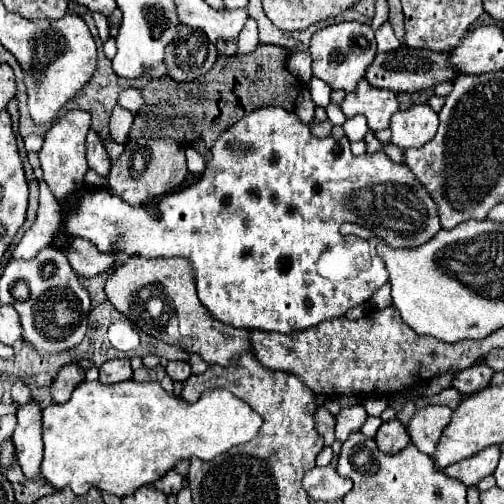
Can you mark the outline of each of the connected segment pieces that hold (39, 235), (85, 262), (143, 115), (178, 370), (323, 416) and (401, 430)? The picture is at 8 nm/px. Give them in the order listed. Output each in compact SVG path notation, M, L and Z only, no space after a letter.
M40 178L40 210L34 226L22 236L22 240L14 246L12 258L32 258L38 250L52 244L58 228L62 226L62 212L52 196L48 184Z
M72 238L66 246L66 256L70 260L72 270L78 276L96 276L108 272L114 266L114 254L104 254L96 250L96 246L84 238Z
M260 44L252 54L246 56L220 56L212 70L192 82L176 82L168 76L152 80L142 90L144 106L134 118L128 142L138 138L172 138L186 148L198 138L206 144L206 150L210 150L216 138L228 130L228 126L256 108L280 106L290 112L302 84L288 72L286 56L288 50L282 46Z
M168 362L166 372L172 380L184 382L190 376L190 362Z
M321 406L316 411L315 420L316 429L323 437L325 446L331 446L336 440L334 416L324 406Z
M394 418L390 422L382 422L374 440L376 440L378 448L386 454L396 454L396 452L404 450L404 446L410 444L410 436L398 418Z

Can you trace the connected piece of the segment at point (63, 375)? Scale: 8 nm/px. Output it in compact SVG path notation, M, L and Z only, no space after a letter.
M78 364L62 366L58 376L52 382L52 398L54 398L54 402L58 402L58 404L68 402L68 398L72 396L72 390L82 380L84 380L84 368L80 368Z

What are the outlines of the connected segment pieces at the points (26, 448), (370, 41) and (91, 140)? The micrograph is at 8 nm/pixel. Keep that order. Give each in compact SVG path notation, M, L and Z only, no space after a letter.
M32 398L28 406L18 406L16 410L16 430L12 434L18 464L26 478L40 478L42 462L42 408L38 398Z
M338 22L326 28L320 28L310 40L310 56L312 56L312 72L316 78L324 80L330 88L338 88L344 92L352 92L360 78L364 78L368 64L376 54L374 30L368 24L360 22Z
M94 130L88 132L86 158L88 158L88 166L90 166L98 176L108 176L108 172L110 172L110 156L108 156L106 148L102 146L100 136L98 136Z

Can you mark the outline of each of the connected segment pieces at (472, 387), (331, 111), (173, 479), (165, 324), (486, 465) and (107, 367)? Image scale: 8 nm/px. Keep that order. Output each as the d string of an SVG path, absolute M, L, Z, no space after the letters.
M474 364L470 368L464 368L460 370L454 380L452 380L452 388L456 388L458 392L462 394L472 394L480 388L486 388L490 384L490 378L492 378L492 370L484 364Z
M330 102L328 106L326 106L326 112L328 112L328 120L336 126L336 124L344 124L346 122L346 116L344 116L344 112L340 110L340 106L338 104L334 104L334 102Z
M170 470L168 474L164 474L164 478L160 478L160 482L154 484L154 488L170 494L170 492L180 492L182 484L184 484L184 478L176 470Z
M130 256L122 266L116 266L106 282L106 296L112 302L112 306L122 312L136 328L142 332L164 340L168 344L178 344L190 354L200 354L208 364L220 364L228 366L230 358L236 358L236 354L242 354L250 350L248 330L228 326L224 322L218 322L210 316L210 312L202 306L202 302L196 296L196 280L192 276L192 264L186 258L140 258Z
M490 446L490 448L484 448L482 452L470 456L470 458L464 458L460 462L454 462L454 464L446 466L444 474L450 476L450 478L460 480L466 486L474 486L484 476L494 474L498 458L500 458L500 448L498 446Z
M114 358L114 360L106 360L100 366L100 382L102 384L110 384L110 382L124 382L132 378L132 368L130 368L130 360L128 358Z

